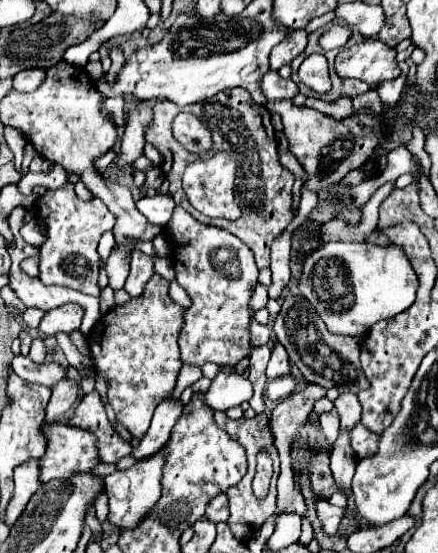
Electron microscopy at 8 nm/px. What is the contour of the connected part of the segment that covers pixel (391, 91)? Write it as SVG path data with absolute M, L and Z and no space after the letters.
M411 58L401 62L402 74L395 79L395 81L385 81L383 85L377 85L377 93L383 101L385 107L393 107L399 99L401 99L401 91L403 91L403 83L405 83L406 75L409 71L410 66L414 63Z

